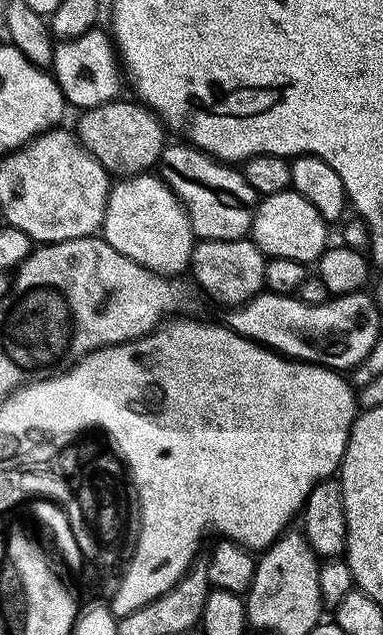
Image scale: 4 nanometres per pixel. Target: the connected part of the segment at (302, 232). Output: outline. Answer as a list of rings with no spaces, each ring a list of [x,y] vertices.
[[[289,189],[279,194],[267,194],[259,201],[258,209],[254,211],[252,241],[269,257],[314,264],[322,251],[327,249],[326,230],[328,224],[322,219],[320,212],[316,212],[316,208],[312,208],[312,204],[304,200],[304,196]]]

